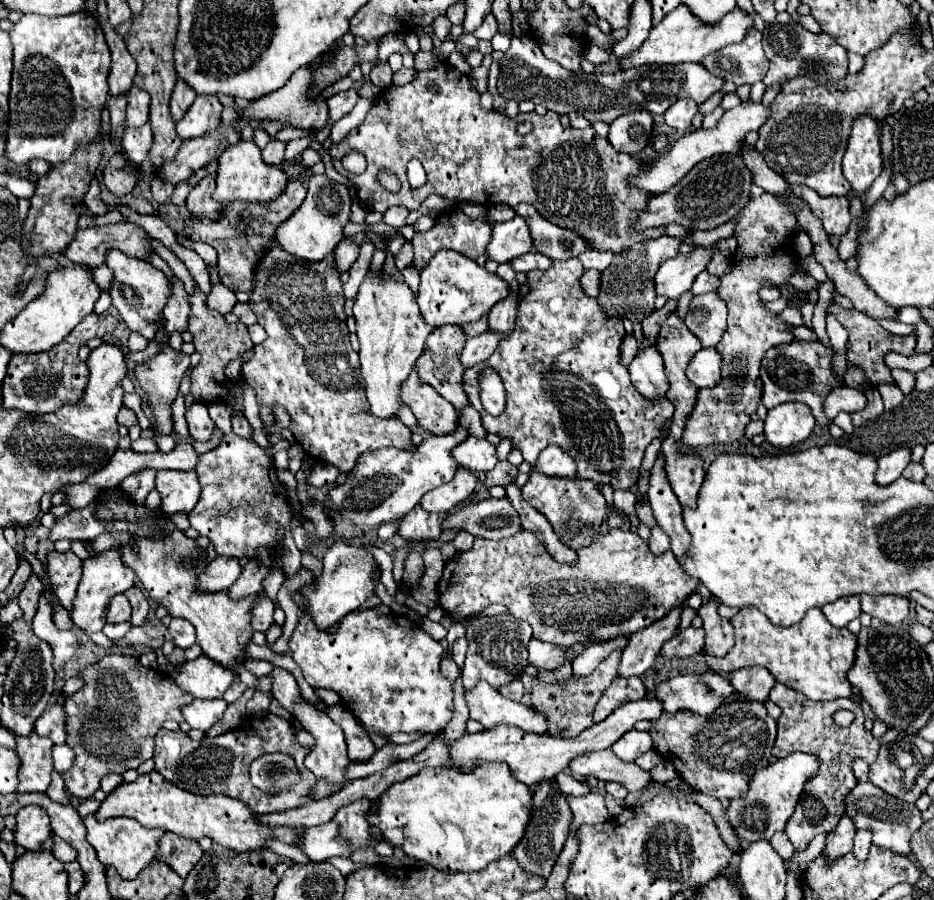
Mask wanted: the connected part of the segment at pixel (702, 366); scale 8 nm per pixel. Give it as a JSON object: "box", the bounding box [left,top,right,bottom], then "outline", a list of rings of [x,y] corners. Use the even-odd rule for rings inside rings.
{"box":[686,349,720,389],"outline":[[[700,349],[690,361],[686,377],[698,389],[714,387],[716,381],[720,381],[720,353],[716,353],[714,349]]]}

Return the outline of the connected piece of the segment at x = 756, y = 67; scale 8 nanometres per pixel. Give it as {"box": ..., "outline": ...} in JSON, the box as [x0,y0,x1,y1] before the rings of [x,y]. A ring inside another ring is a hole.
{"box":[700,27,768,85],"outline":[[[752,27],[742,43],[726,45],[700,61],[712,75],[724,77],[736,85],[754,85],[768,71],[768,59],[762,49],[762,35]]]}

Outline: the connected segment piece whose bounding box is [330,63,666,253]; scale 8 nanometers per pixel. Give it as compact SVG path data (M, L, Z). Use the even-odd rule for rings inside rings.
M442 63L428 71L418 71L414 81L402 85L402 87L388 87L382 89L376 103L368 111L366 119L360 123L360 127L352 129L340 143L332 143L330 155L334 159L334 167L338 173L346 175L358 189L358 199L364 203L370 211L384 213L392 205L404 205L410 211L418 209L426 197L442 195L454 201L474 201L478 205L492 207L494 203L504 203L510 207L516 207L518 203L530 203L534 205L540 215L544 215L550 223L570 229L578 233L590 249L596 251L610 251L610 253L622 253L624 249L632 247L634 243L658 239L666 235L666 227L658 229L642 229L638 231L634 225L638 221L638 215L646 209L648 199L654 197L648 191L642 191L628 183L628 177L636 177L646 169L646 163L636 159L634 155L618 153L610 145L608 139L598 137L592 127L588 129L564 129L560 125L558 113L546 113L544 117L538 113L520 113L516 119L508 119L506 115L500 115L496 111L484 111L480 107L480 93L470 85L468 75L460 73L448 63ZM428 85L438 85L438 91L432 91ZM528 121L532 123L532 131L528 135L520 135L516 131L516 125ZM350 147L364 153L368 167L362 175L352 175L342 167L342 157ZM410 159L418 159L428 175L428 181L424 187L410 191L410 185L406 181L406 165ZM380 171L392 171L400 179L400 191L392 193L388 191L380 181Z

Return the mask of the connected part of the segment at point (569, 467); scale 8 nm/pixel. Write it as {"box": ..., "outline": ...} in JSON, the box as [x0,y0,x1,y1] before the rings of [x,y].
{"box":[536,445,576,477],"outline":[[[550,445],[540,453],[536,469],[542,469],[542,473],[550,477],[576,477],[576,461],[556,445]]]}

